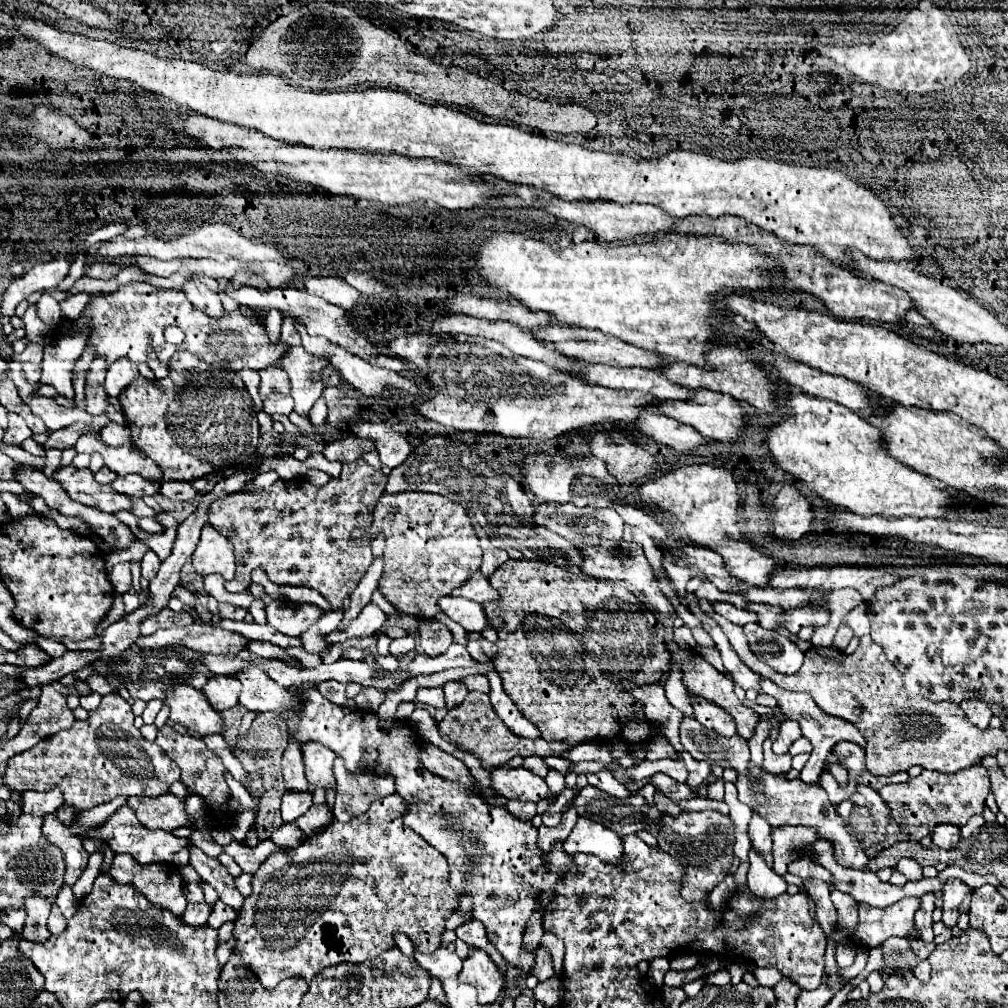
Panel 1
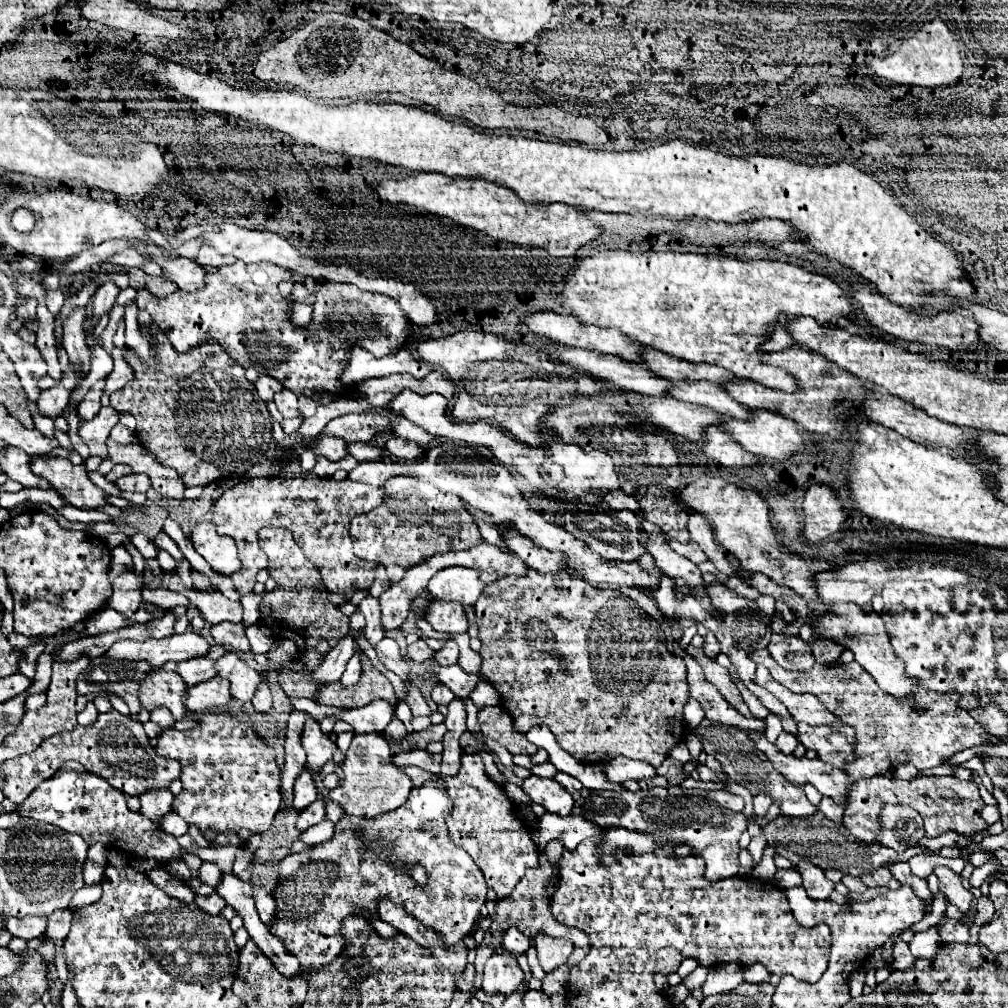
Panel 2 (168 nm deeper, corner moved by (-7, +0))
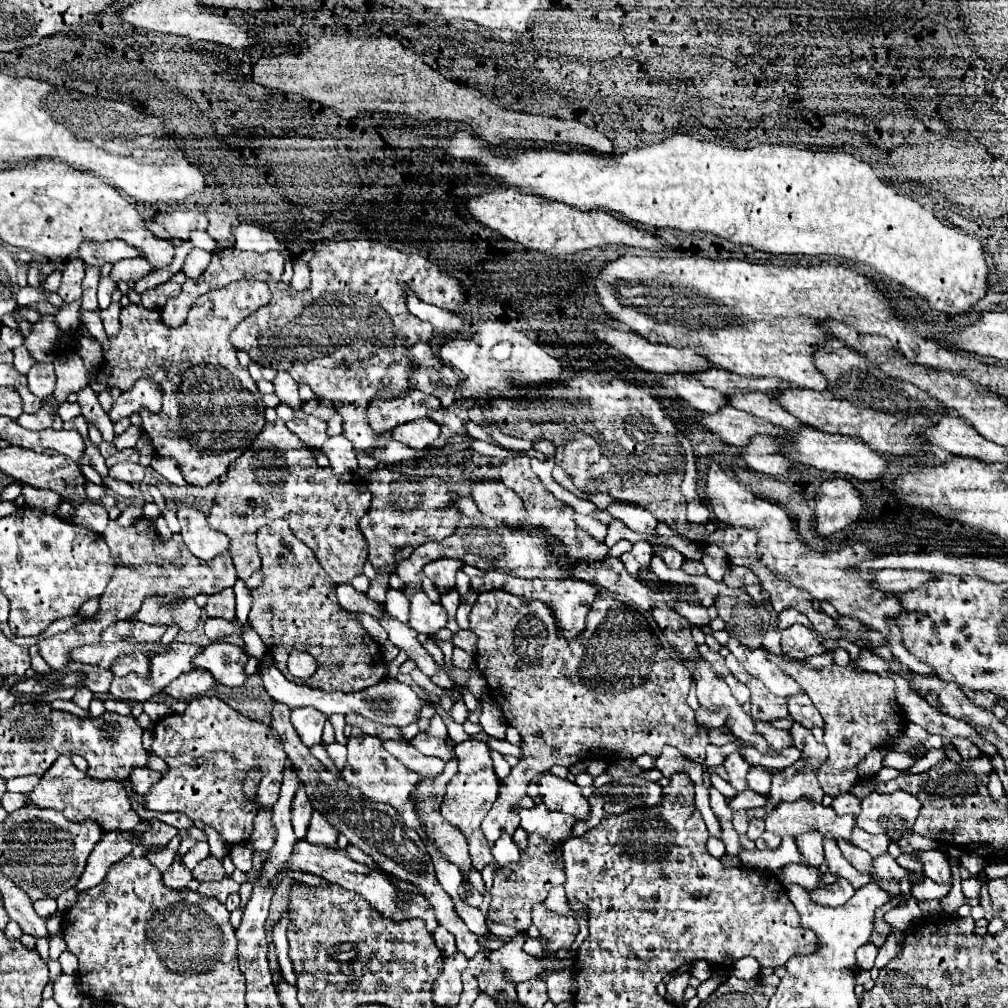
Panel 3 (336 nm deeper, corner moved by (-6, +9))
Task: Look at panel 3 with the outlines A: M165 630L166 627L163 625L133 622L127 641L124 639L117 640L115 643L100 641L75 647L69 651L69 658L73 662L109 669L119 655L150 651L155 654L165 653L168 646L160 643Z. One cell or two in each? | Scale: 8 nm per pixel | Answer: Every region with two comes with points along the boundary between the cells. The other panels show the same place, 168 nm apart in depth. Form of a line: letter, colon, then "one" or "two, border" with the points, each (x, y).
A: two, border (127, 641), (133, 643), (159, 642)

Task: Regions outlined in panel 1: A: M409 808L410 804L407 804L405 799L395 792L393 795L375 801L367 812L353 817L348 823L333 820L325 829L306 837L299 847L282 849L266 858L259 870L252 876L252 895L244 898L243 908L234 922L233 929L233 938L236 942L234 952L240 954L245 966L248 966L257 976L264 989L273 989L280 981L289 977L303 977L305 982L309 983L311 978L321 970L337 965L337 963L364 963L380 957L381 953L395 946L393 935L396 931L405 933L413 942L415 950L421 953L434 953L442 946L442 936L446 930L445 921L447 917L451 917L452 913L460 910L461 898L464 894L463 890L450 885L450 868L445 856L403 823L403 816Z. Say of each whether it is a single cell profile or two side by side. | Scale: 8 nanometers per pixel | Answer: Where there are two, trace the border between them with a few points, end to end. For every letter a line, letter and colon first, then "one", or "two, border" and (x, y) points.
A: one

